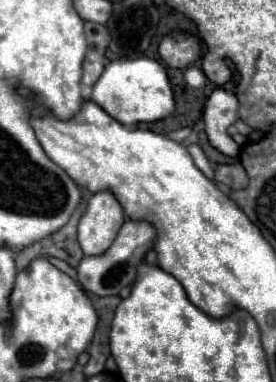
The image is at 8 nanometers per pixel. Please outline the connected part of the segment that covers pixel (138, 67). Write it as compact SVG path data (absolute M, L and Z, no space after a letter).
M146 56L132 60L112 60L94 84L90 100L122 124L156 122L174 112L174 94L166 70L160 62Z

